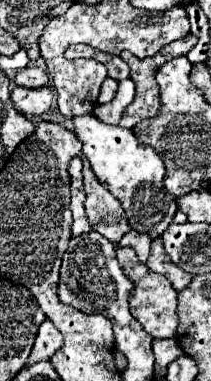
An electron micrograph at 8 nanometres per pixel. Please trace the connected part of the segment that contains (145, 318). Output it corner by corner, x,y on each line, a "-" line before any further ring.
129,247
117,249
117,259
119,259
123,273
133,283
133,291
129,295
129,307
131,307
133,317
145,327
145,331
149,335
153,335
157,339
171,337
177,327
177,313
175,313
177,291
171,287
171,283
165,277
161,277
159,273
153,273
145,263
141,263
133,249
129,249

